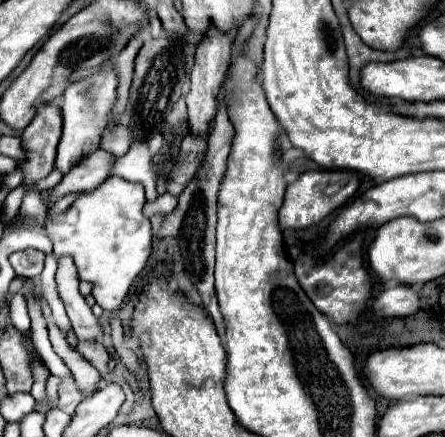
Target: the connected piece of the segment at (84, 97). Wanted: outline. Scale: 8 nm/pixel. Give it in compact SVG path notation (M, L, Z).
M108 61L102 65L98 73L92 73L86 79L70 83L62 93L64 131L62 131L62 139L58 143L58 155L56 155L56 169L62 171L62 175L66 175L74 165L84 161L90 153L100 149L100 139L104 129L108 127L108 117L116 101L116 87L118 87L118 75L116 71L112 71Z

